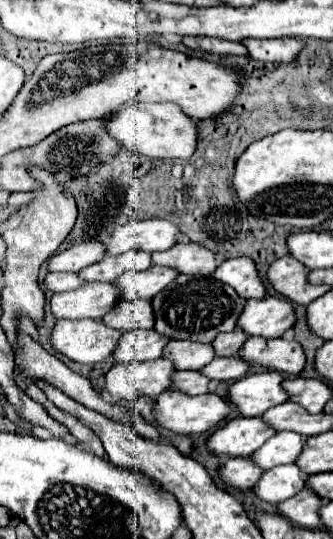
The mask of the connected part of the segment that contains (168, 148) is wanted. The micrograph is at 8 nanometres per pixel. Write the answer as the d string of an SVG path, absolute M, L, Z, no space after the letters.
M147 103L147 105L125 105L119 113L105 119L105 129L123 149L135 155L153 159L189 159L197 145L197 127L191 117L181 113L173 103Z

